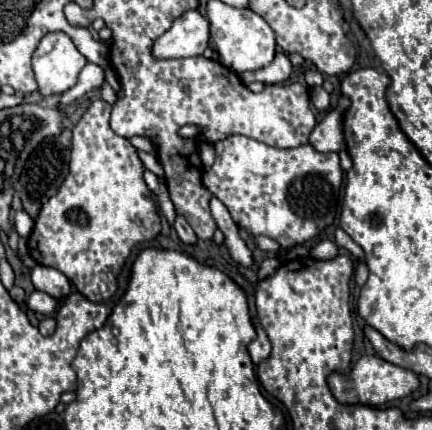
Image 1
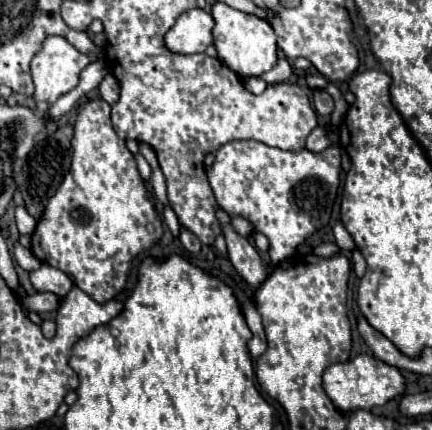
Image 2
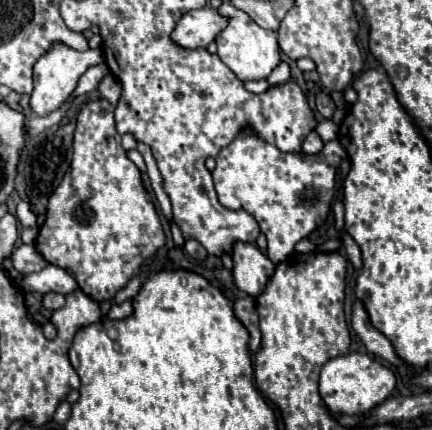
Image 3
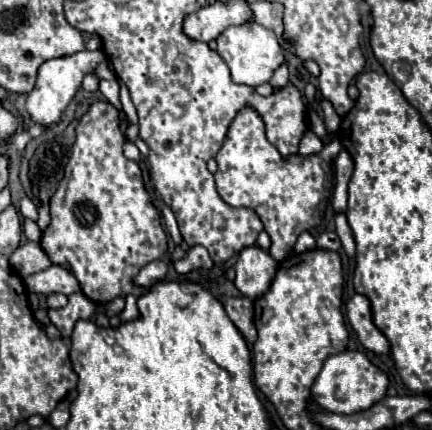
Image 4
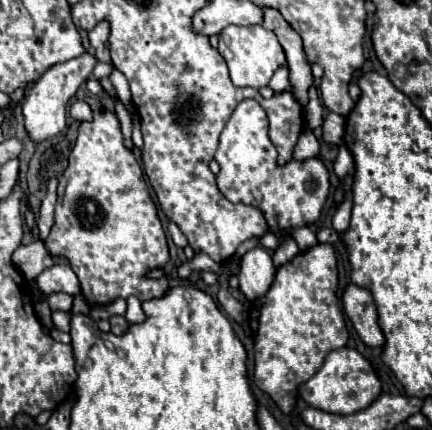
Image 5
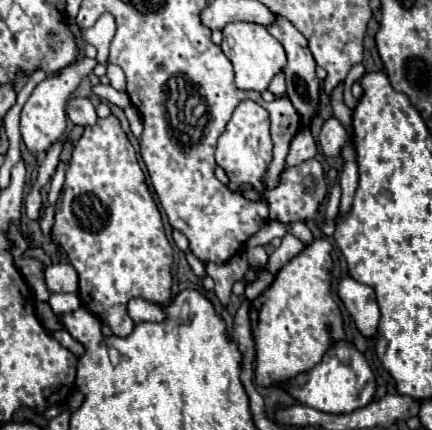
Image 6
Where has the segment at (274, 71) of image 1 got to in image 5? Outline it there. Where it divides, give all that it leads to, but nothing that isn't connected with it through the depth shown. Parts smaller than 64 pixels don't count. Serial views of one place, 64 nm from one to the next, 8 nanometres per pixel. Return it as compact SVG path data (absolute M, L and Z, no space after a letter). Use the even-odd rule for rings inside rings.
M282 66L282 68L278 68L278 70L274 72L274 76L272 76L272 80L270 80L268 86L270 86L276 94L288 90L288 70L286 70L286 66Z

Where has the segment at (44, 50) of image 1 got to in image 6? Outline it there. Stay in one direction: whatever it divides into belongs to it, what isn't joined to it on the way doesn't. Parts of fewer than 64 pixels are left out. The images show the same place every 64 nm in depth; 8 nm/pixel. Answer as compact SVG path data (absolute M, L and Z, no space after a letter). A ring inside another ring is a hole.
M82 58L80 62L62 68L58 78L50 76L32 90L28 102L24 104L24 108L20 112L20 134L22 134L22 140L30 154L38 156L38 154L46 152L64 134L64 130L66 130L66 100L78 88L80 80L92 72L92 68L96 64L98 64L96 58Z

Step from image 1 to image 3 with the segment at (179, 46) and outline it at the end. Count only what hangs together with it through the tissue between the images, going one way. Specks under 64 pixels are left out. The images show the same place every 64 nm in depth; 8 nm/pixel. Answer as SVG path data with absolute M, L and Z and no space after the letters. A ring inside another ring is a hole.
M200 8L186 12L174 34L172 40L184 48L204 48L208 46L224 28L228 26L228 18L222 16L216 8Z

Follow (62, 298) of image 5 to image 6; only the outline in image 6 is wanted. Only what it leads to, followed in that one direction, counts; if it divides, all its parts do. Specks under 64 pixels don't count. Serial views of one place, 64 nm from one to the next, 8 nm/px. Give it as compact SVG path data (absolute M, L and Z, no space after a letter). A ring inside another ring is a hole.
M52 294L50 296L50 306L56 314L64 314L64 312L78 310L80 300L78 300L78 294Z

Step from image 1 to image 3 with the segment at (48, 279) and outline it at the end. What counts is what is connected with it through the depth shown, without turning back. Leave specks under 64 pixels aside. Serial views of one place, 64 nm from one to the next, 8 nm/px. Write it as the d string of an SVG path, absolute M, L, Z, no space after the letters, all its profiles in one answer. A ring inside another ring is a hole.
M46 266L44 270L40 272L34 272L34 274L28 274L24 276L22 284L32 290L32 292L40 292L40 294L48 294L48 292L58 292L58 294L70 294L74 290L78 290L78 284L76 280L64 270L64 268L58 268L58 266Z

